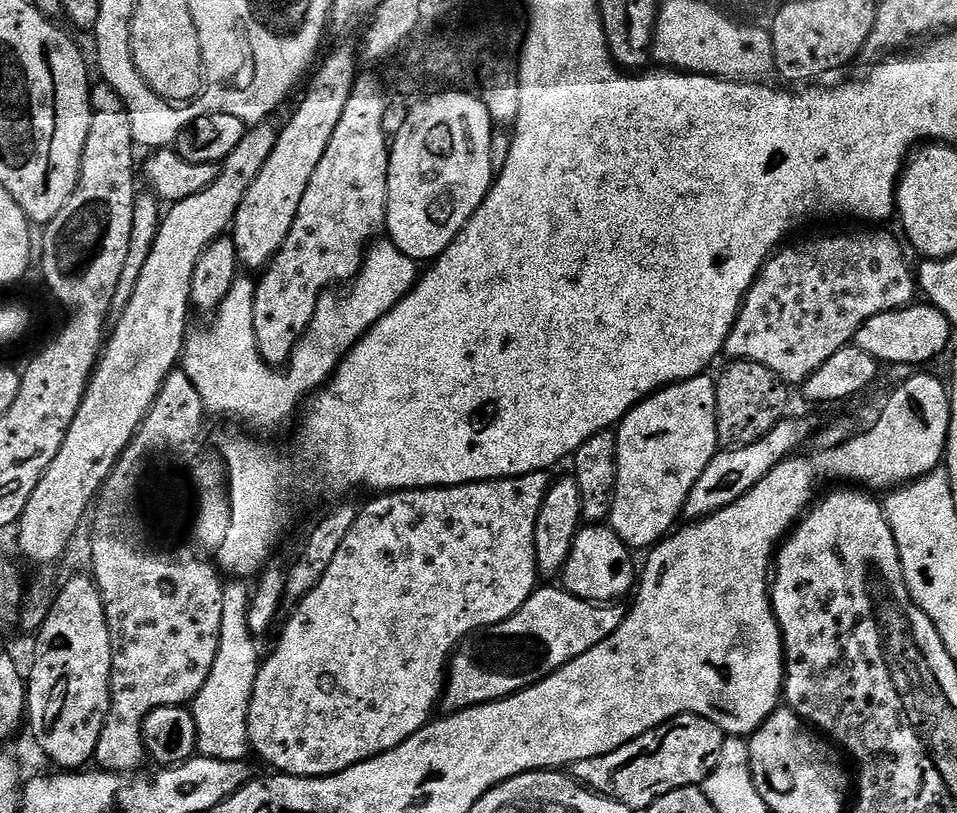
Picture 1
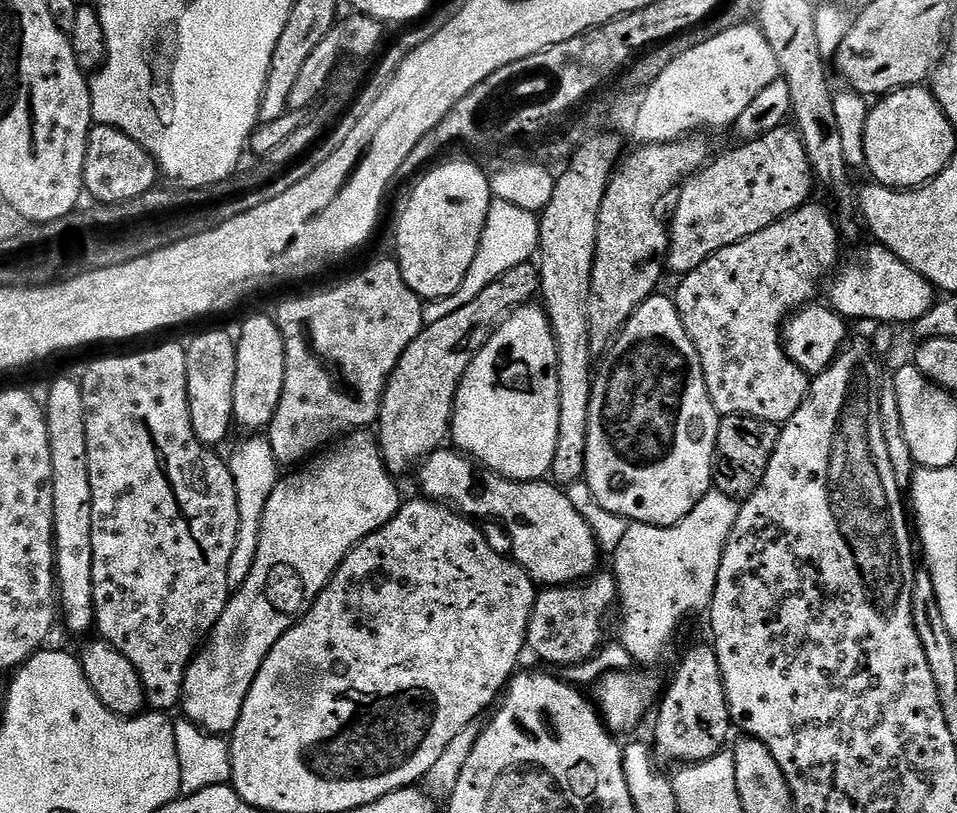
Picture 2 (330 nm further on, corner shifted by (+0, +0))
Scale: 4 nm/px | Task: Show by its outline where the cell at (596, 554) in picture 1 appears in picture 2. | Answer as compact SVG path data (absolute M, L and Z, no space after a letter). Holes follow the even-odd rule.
M441 450L433 452L419 465L420 488L425 497L441 504L447 504L457 512L477 521L497 520L508 531L512 539L512 552L517 564L523 566L533 584L544 588L558 588L562 584L579 584L597 571L600 560L600 548L596 545L596 536L588 525L588 520L576 509L576 504L567 496L563 487L544 480L510 480L500 476L459 451Z

